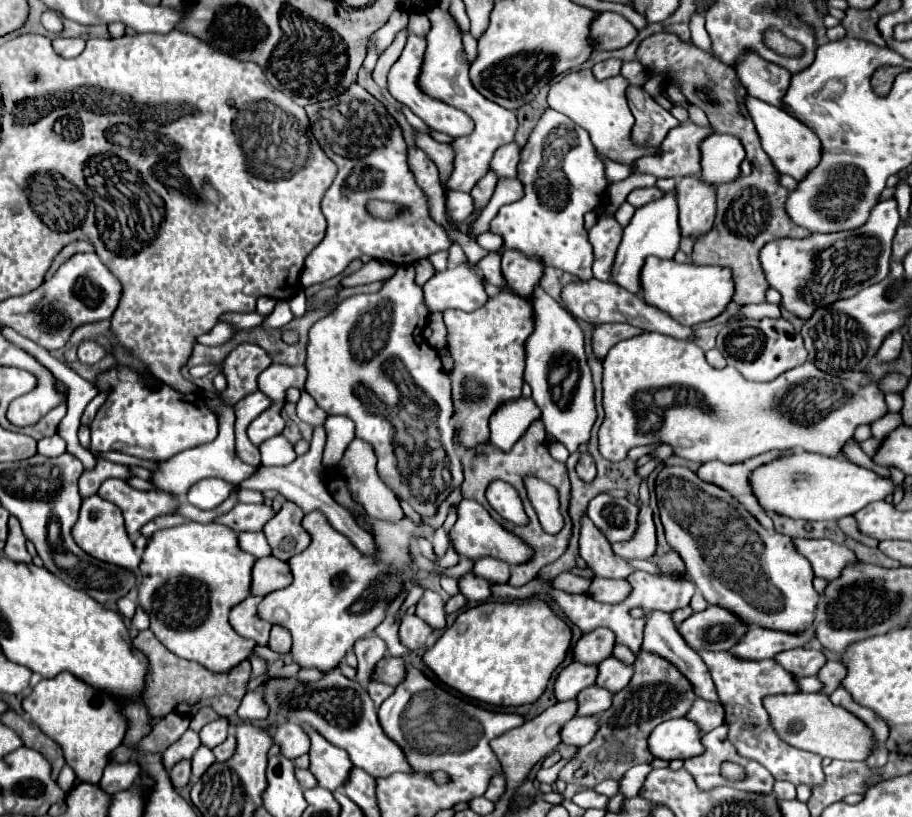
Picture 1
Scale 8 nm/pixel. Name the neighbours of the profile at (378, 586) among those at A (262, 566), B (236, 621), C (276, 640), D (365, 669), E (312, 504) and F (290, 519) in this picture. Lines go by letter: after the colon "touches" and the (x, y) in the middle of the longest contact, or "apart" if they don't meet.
A: touches (283, 587)
B: touches (260, 616)
C: touches (288, 633)
D: touches (360, 638)
E: touches (348, 538)
F: touches (309, 539)

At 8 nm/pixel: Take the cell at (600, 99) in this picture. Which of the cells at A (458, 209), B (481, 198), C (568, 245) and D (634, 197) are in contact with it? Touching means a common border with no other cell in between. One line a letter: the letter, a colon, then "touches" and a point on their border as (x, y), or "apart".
A: apart
B: apart
C: touches (577, 124)
D: apart

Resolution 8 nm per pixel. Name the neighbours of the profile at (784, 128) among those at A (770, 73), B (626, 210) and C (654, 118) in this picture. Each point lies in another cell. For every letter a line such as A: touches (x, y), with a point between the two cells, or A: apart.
A: touches (764, 101)
B: apart
C: apart

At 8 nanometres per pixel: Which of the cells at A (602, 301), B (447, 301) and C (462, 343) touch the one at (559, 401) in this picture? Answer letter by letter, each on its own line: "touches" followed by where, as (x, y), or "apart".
A: touches (567, 310)
B: apart
C: touches (526, 339)

